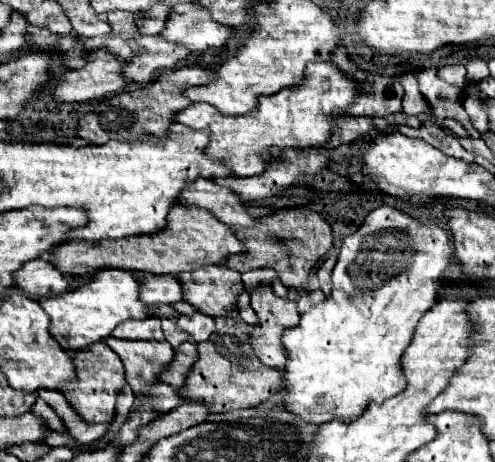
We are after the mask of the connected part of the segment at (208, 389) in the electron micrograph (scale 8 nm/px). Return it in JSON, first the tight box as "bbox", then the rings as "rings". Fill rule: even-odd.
{"bbox":[178,333,282,413],"rings":[[[212,333],[208,341],[198,343],[198,363],[186,375],[186,383],[178,389],[178,395],[184,401],[204,403],[210,413],[226,413],[234,409],[256,407],[268,399],[268,395],[276,395],[282,387],[280,371],[266,367],[254,355],[252,345],[248,343],[246,333]]]}

